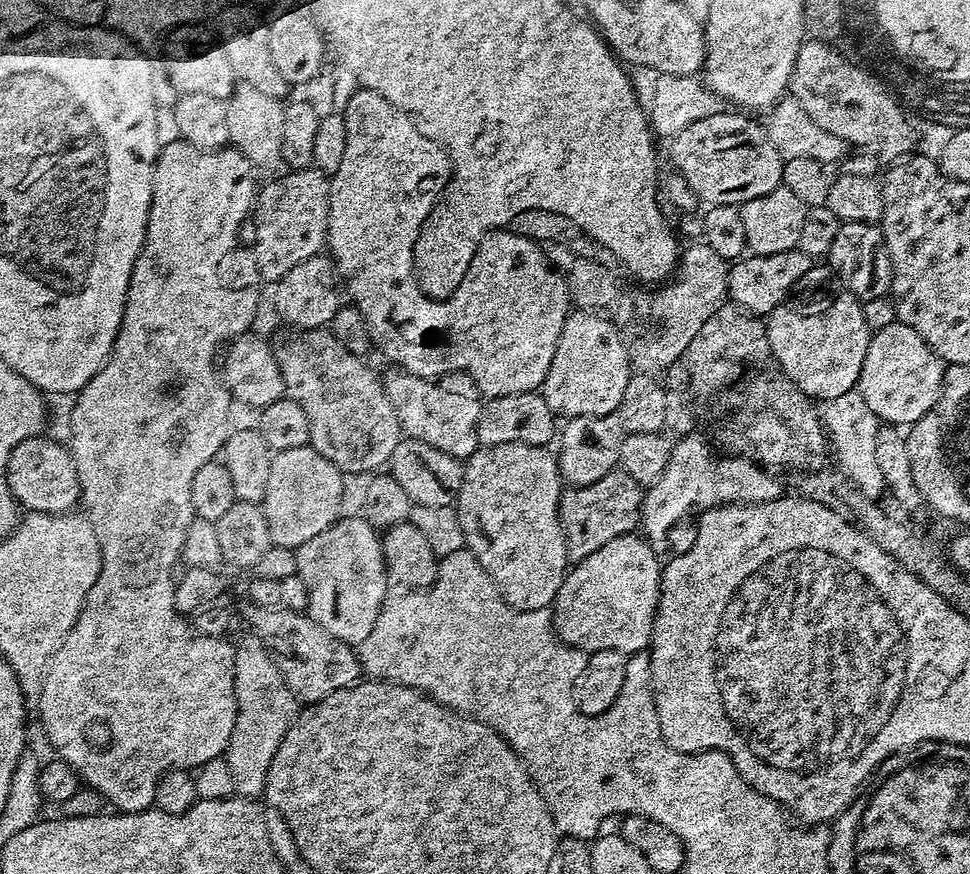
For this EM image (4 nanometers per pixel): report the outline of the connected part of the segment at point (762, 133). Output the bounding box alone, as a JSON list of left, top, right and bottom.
[670,110,785,206]

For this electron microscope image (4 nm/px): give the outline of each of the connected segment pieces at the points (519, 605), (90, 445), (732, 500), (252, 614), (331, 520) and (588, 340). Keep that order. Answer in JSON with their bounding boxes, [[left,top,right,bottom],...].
[[454,444,570,612],[38,139,260,812],[640,436,781,546],[240,602,362,705],[262,446,344,550],[542,311,630,418]]

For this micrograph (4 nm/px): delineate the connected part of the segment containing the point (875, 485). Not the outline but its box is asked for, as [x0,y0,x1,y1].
[822,390,885,498]

